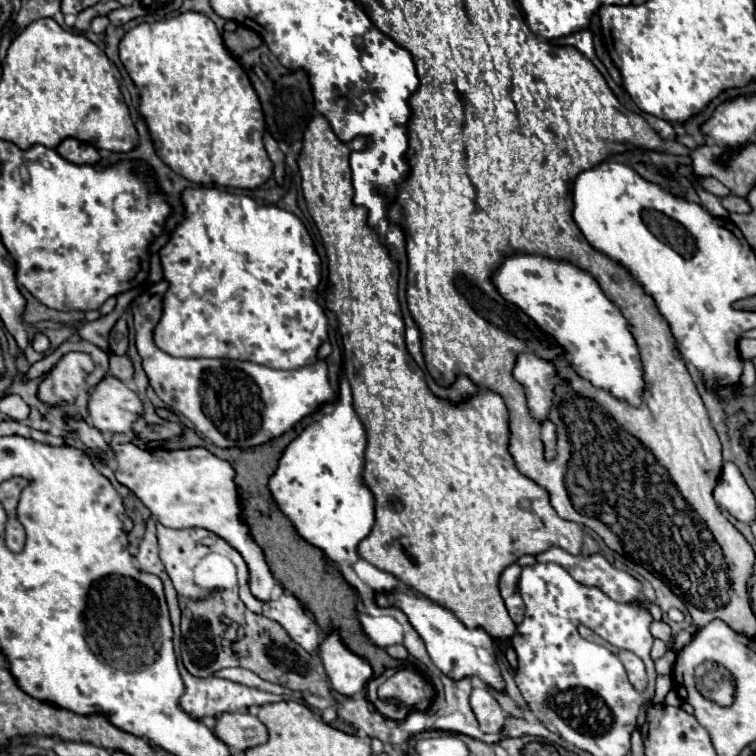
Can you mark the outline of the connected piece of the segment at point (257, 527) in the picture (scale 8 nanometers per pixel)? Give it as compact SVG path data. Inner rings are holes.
M288 431L284 433L282 437L266 443L266 445L258 445L258 447L252 447L252 449L240 449L240 447L230 447L230 449L220 449L216 445L212 445L210 441L206 441L206 449L210 453L214 453L216 457L228 461L234 471L236 471L236 485L238 485L238 491L240 491L240 497L242 497L242 511L244 511L244 519L250 523L250 535L252 539L264 549L264 555L266 555L266 561L270 565L270 571L272 575L282 583L282 587L286 591L290 591L292 595L296 595L314 615L316 615L316 623L324 629L324 631L332 631L332 629L338 629L340 635L342 635L342 641L358 655L362 655L366 661L370 661L372 669L374 669L374 677L380 677L386 669L394 669L394 667L400 667L404 665L402 661L390 657L386 653L386 649L374 645L360 621L358 621L358 615L356 615L356 605L360 601L356 589L352 589L352 585L348 585L344 581L344 577L338 573L330 573L328 571L328 559L326 555L310 545L308 541L304 541L292 521L278 509L270 489L268 489L268 479L276 473L278 469L278 461L284 453L284 449L290 445L290 441L296 439L296 431Z

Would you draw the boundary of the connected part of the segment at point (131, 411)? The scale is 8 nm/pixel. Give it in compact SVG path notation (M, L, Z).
M102 379L88 399L90 423L102 433L130 431L134 421L142 415L140 397L120 379Z

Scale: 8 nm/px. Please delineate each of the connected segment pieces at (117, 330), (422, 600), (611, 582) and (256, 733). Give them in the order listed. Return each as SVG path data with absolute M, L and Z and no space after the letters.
M118 319L118 323L114 325L114 329L110 333L110 347L118 355L128 353L128 325L126 325L126 319Z
M402 591L392 593L392 595L378 593L378 603L380 605L400 607L408 615L408 621L418 631L418 635L424 639L426 649L428 649L434 665L444 675L448 675L450 679L462 679L462 677L476 675L488 687L492 687L492 689L504 689L504 681L500 677L500 667L498 667L496 657L494 657L494 641L492 641L492 637L488 633L484 633L482 629L468 629L468 627L464 627L454 617L452 611L440 607L438 603L434 603L434 601L430 601L428 597L422 597L422 595L408 597Z
M550 547L544 553L538 554L536 560L539 563L558 563L558 565L562 565L576 581L602 589L608 597L612 597L618 603L638 603L638 599L642 595L642 583L634 575L630 575L628 571L616 569L612 563L608 563L608 559L602 553L572 555L572 553L564 551L564 549L560 549L560 547Z
M224 713L218 717L216 737L224 741L232 751L246 751L250 747L268 741L266 725L250 713Z

